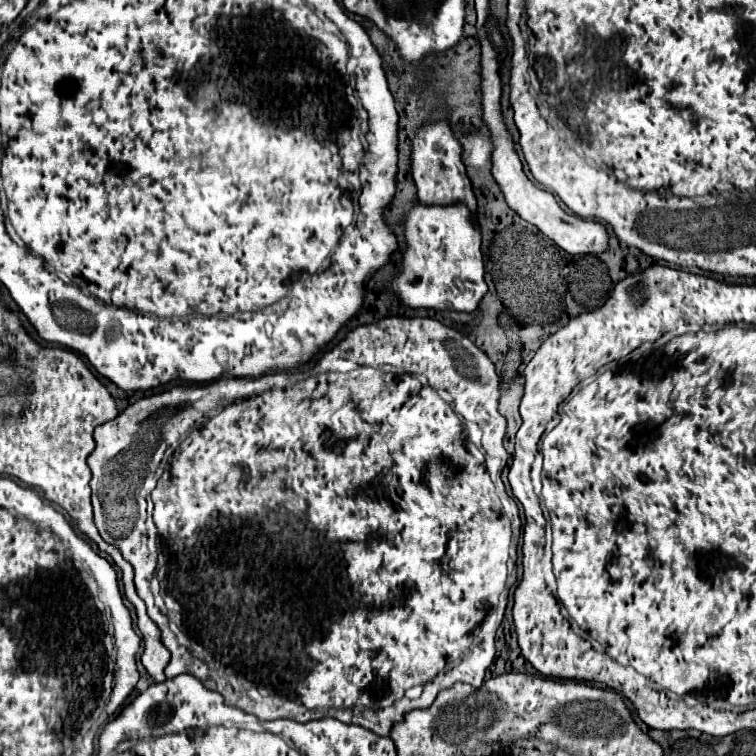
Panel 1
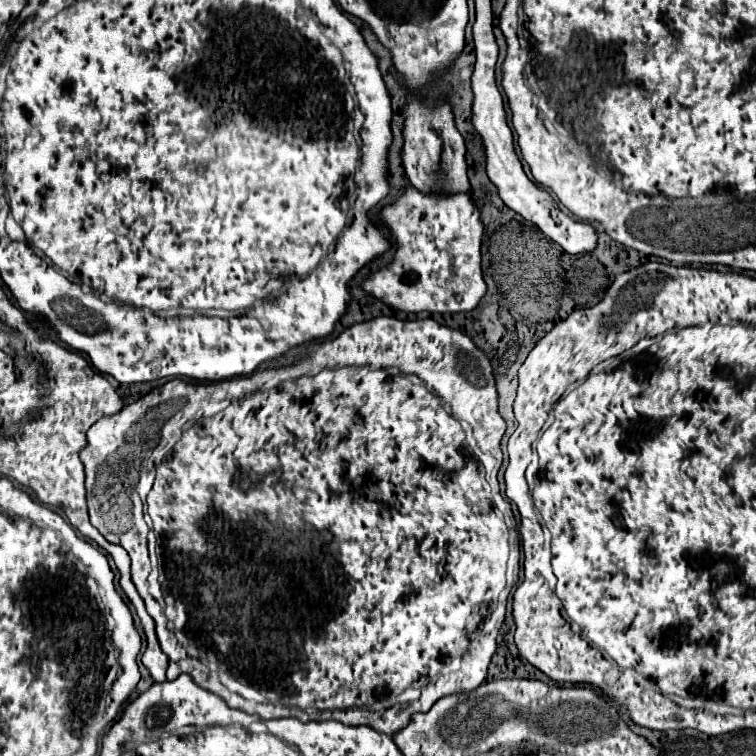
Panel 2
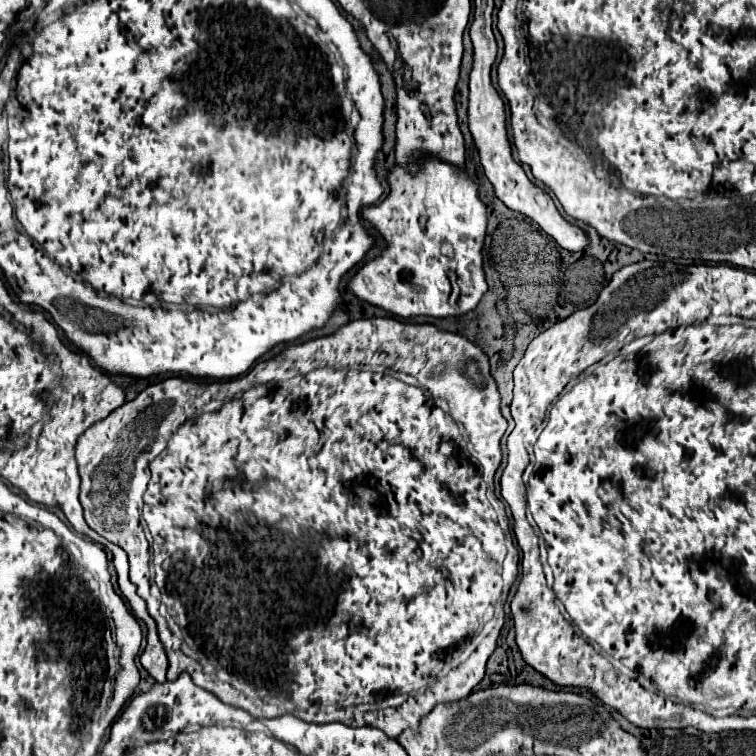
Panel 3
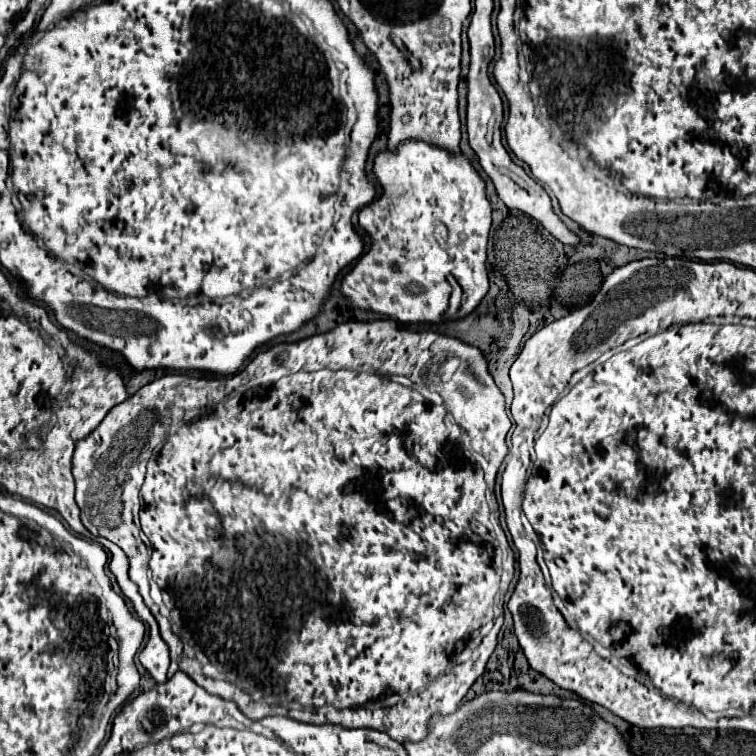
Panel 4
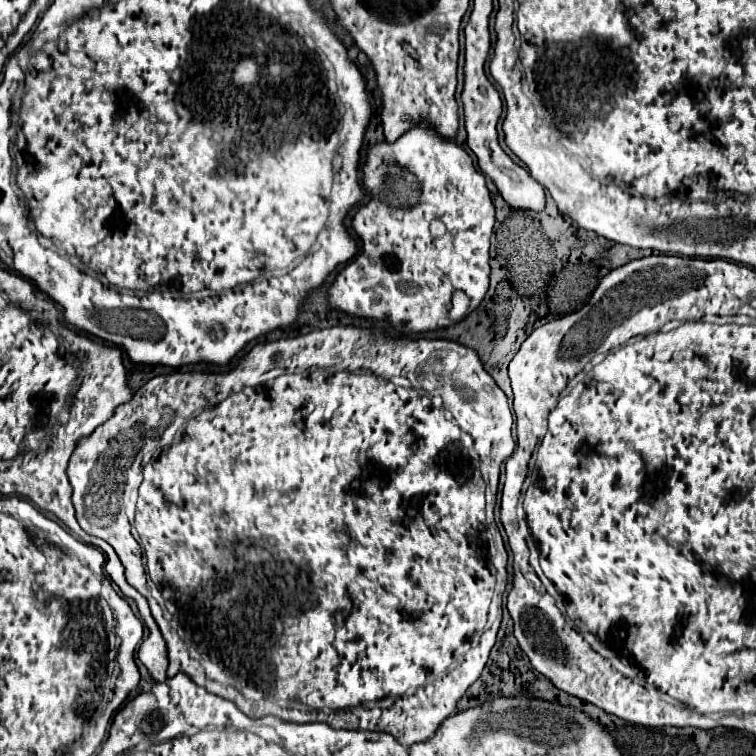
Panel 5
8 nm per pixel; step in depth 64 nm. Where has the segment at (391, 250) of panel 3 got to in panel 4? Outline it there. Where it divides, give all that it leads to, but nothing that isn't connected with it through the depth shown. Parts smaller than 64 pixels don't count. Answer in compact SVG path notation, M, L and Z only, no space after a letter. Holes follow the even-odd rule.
M408 140L400 144L398 152L378 152L374 162L374 174L384 188L384 194L364 206L358 214L360 226L372 238L372 250L364 254L356 266L342 280L342 294L350 298L356 308L374 310L384 314L400 324L416 324L416 322L432 322L438 324L448 312L449 298L452 288L446 280L448 274L456 278L462 286L462 304L459 319L464 318L480 304L480 300L488 292L488 272L486 272L486 246L488 232L492 224L492 208L486 200L486 186L466 156L452 156L442 152L436 146L424 144L420 140ZM436 222L442 222L448 228L448 250L442 250L434 238Z

